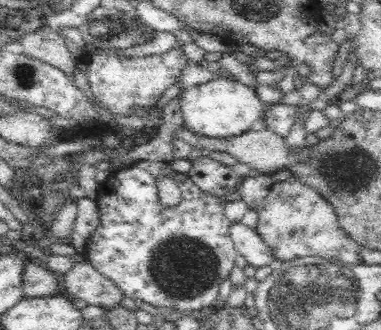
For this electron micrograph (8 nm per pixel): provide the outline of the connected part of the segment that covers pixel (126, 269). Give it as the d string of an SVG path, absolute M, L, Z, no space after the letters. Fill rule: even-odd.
M140 160L130 166L113 171L97 189L96 204L100 224L86 246L86 260L100 274L109 278L124 296L140 298L152 306L200 310L211 307L218 296L218 286L234 268L236 256L230 227L233 223L225 215L225 197L216 197L200 190L186 174L175 172L169 163ZM168 175L178 182L183 199L180 205L166 208L157 204L155 177Z

